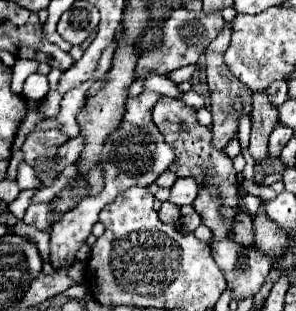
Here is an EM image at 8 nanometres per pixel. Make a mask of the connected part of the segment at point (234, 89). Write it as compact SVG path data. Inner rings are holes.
M226 26L220 36L214 38L212 44L208 44L204 56L206 56L206 74L208 74L208 86L210 86L210 110L214 116L214 126L212 126L212 136L214 136L214 146L216 148L224 148L238 132L238 112L234 110L234 100L238 94L242 94L242 106L246 110L246 114L250 116L252 112L252 92L226 68L224 64L224 52L230 44L230 36L232 36L232 28Z

